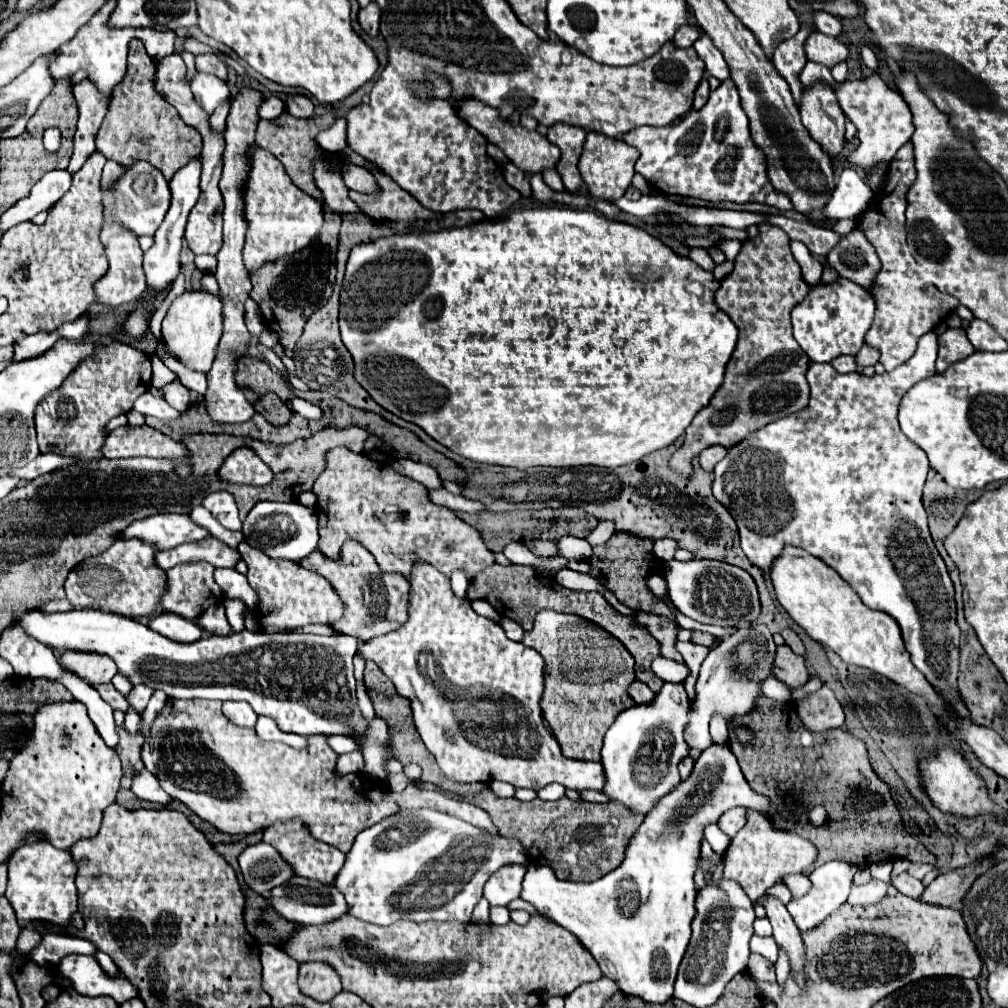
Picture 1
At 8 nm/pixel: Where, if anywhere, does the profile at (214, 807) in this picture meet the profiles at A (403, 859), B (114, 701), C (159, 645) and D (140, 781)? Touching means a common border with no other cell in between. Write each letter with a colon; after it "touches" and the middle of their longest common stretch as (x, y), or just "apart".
A: touches (422, 808)
B: apart
C: touches (196, 698)
D: touches (158, 782)

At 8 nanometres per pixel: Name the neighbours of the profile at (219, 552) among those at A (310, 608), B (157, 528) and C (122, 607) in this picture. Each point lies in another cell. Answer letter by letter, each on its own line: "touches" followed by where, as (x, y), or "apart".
A: touches (240, 554)
B: touches (183, 543)
C: touches (156, 564)

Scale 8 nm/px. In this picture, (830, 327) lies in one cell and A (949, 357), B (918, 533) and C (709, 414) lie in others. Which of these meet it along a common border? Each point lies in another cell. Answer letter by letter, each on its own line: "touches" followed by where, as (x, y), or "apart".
A: apart
B: touches (819, 362)
C: touches (791, 326)

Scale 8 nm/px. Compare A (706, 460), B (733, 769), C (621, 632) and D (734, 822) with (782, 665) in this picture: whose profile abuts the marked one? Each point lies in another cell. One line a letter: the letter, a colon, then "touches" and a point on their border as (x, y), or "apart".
A: apart
B: apart
C: apart
D: apart

